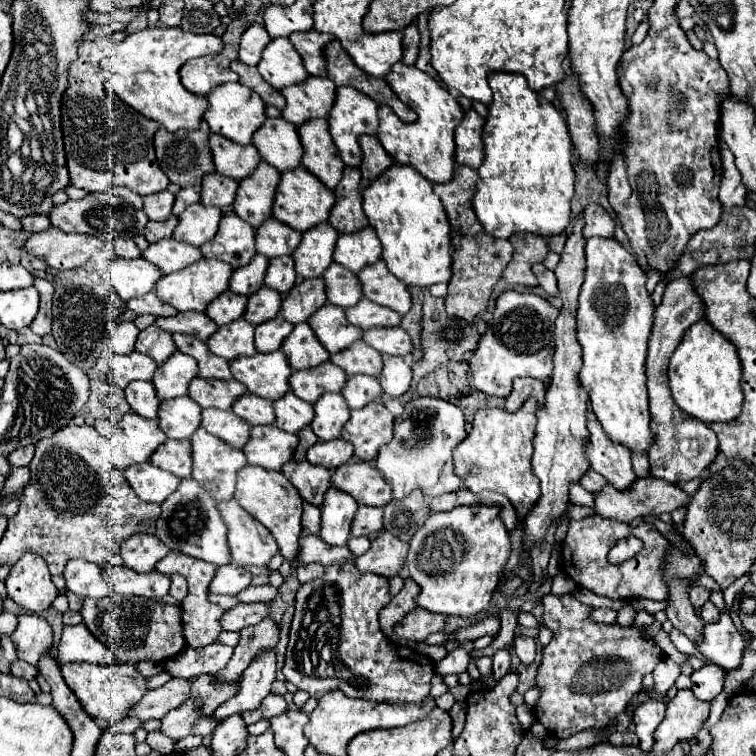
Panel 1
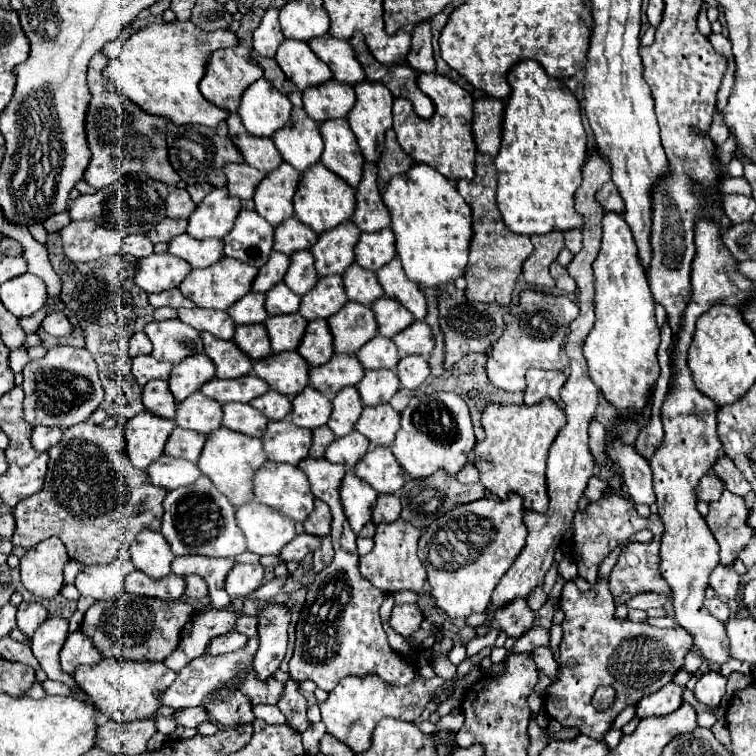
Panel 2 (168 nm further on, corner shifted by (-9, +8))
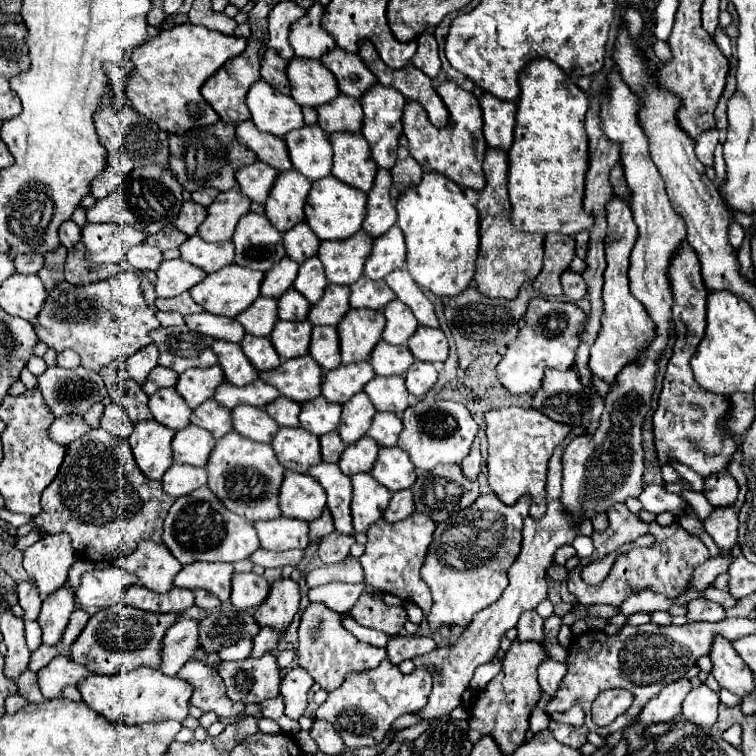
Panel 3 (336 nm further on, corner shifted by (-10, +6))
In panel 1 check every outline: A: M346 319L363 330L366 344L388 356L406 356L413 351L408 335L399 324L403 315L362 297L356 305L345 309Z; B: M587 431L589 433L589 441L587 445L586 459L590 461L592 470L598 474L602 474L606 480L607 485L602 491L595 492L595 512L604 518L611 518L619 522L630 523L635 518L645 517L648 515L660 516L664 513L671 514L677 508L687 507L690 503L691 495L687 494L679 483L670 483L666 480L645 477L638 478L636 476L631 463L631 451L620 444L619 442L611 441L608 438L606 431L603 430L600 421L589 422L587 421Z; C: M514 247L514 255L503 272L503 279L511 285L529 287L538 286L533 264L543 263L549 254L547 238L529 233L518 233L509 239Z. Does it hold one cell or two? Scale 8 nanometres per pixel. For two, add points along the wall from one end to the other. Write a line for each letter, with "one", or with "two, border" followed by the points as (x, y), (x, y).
A: two, border (398, 325), (392, 327), (372, 327), (363, 331)
B: two, border (638, 478), (628, 489), (624, 490), (619, 490), (609, 483), (607, 484)
C: one

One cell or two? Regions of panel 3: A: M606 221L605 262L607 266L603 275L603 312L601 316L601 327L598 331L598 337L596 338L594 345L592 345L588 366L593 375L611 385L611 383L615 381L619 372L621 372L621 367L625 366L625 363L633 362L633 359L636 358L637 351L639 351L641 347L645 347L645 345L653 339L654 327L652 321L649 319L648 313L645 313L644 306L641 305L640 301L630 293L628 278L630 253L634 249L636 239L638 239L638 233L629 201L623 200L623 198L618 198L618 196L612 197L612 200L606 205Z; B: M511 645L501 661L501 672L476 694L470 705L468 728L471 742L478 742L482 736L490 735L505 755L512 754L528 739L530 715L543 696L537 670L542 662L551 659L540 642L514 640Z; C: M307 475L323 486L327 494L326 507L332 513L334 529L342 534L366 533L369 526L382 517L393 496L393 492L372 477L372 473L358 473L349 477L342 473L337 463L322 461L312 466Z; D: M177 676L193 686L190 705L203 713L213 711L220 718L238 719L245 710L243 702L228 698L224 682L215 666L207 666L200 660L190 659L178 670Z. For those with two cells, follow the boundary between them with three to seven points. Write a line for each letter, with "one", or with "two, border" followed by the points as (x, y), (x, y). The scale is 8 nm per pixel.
A: one
B: one
C: two, border (351, 477), (352, 497), (350, 515), (354, 532)
D: one

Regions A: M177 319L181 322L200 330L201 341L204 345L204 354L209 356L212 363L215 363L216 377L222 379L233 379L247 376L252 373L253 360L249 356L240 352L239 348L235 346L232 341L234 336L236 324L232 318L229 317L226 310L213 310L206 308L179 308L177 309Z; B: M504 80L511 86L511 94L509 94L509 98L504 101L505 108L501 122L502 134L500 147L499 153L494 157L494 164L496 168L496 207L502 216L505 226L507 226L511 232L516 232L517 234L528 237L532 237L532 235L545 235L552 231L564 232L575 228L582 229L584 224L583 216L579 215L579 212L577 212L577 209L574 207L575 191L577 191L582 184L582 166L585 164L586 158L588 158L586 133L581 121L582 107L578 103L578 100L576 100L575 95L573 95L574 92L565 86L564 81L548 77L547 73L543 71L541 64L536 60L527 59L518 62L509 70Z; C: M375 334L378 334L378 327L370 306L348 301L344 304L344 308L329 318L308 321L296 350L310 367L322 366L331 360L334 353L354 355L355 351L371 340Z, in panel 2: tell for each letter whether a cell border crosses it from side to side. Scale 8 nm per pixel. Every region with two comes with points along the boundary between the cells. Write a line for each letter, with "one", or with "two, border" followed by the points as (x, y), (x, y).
A: two, border (200, 331), (208, 331), (221, 339), (231, 340)
B: one
C: two, border (326, 318), (326, 324), (332, 336), (334, 352)

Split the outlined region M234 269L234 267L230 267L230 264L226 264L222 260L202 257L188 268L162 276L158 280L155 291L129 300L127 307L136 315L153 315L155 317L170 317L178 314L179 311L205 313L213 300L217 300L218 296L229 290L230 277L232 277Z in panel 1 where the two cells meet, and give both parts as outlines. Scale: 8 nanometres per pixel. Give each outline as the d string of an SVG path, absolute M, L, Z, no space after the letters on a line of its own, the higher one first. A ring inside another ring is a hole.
M202 257L195 264L188 266L188 268L162 276L158 280L155 293L162 302L170 304L176 310L205 313L209 304L213 303L213 300L217 300L218 296L229 290L230 277L232 277L234 269L234 267L230 267L230 264L226 264L222 260Z
M155 291L129 300L127 307L129 310L135 312L136 315L153 315L155 317L170 317L179 312L179 310L170 306L170 304L162 302Z

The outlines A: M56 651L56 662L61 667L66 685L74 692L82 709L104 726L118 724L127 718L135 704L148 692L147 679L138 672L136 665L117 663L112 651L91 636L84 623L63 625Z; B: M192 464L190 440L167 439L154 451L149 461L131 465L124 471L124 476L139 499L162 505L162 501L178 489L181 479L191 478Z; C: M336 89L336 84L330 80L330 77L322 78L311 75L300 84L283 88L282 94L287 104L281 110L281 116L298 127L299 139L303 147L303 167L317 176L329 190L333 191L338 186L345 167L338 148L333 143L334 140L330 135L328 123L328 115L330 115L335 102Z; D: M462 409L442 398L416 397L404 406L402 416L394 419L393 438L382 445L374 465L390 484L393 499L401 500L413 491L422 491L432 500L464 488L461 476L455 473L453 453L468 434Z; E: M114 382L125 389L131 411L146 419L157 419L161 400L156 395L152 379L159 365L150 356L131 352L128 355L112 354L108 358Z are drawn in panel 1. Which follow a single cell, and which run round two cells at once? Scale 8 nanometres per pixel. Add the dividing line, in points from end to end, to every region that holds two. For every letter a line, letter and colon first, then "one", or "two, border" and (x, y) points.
A: two, border (116, 663), (99, 664), (72, 661), (65, 663), (61, 667)
B: two, border (149, 461), (158, 467), (174, 473), (180, 479)
C: two, border (327, 119), (323, 117), (310, 119), (298, 127)
D: one
E: two, border (151, 381), (135, 380), (125, 389)

